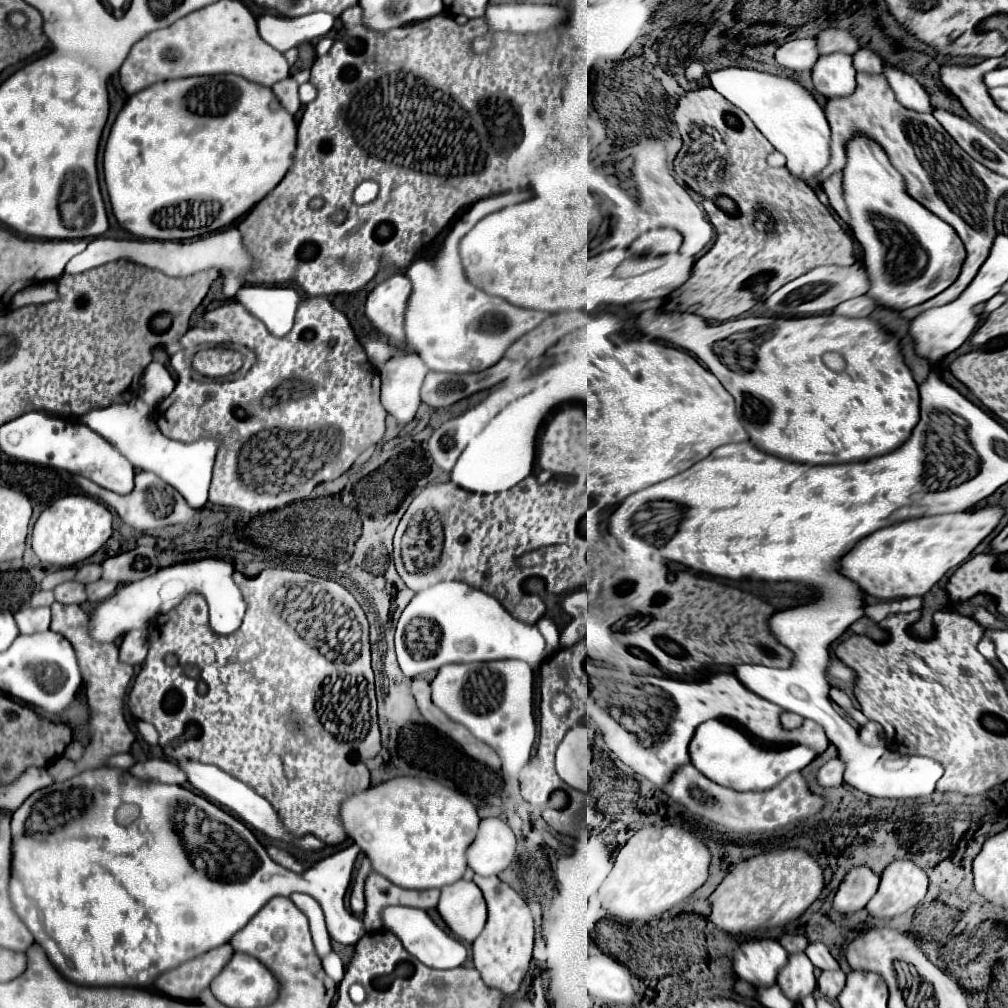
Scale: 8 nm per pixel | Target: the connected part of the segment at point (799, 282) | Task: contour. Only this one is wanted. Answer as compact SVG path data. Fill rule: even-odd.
M855 263L851 267L837 267L837 265L817 267L793 281L785 283L781 289L777 289L773 295L769 295L769 299L765 299L765 311L767 311L767 315L775 315L775 317L819 315L819 313L827 313L827 311L835 309L835 305L839 305L847 299L865 295L867 289L869 289L869 281L867 281L865 267L861 263Z

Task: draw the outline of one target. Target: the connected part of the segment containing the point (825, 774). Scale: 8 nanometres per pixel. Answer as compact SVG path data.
M839 757L831 759L831 761L825 763L825 767L821 767L819 773L817 773L819 785L823 785L823 787L841 785L841 783L843 783L843 769L845 769L845 763L843 763Z

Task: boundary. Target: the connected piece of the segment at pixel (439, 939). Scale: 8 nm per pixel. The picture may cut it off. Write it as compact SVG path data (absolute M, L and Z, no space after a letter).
M401 905L383 907L381 909L381 921L385 929L389 929L391 933L395 933L401 939L403 947L411 955L415 955L421 963L425 963L431 969L453 969L453 967L463 965L467 959L465 945L461 941L457 941L455 937L451 937L449 933L445 933L441 927L437 927L423 909L401 907Z

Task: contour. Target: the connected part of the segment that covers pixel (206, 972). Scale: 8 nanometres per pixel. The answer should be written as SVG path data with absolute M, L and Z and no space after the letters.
M229 943L211 949L211 953L203 953L203 957L195 957L187 961L187 965L179 965L179 969L159 975L155 987L173 999L195 1001L231 961L233 953L235 951Z

